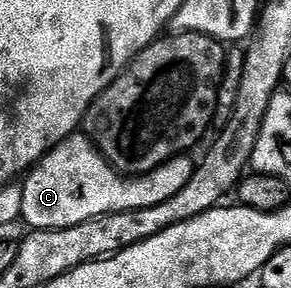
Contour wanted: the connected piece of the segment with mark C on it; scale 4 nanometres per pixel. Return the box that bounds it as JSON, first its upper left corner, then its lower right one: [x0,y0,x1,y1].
[21,134,194,230]

